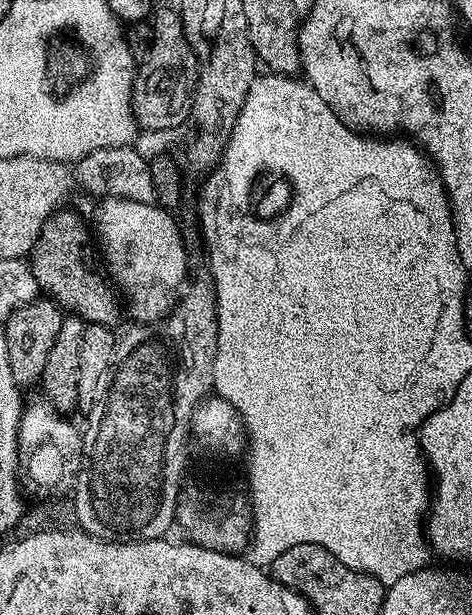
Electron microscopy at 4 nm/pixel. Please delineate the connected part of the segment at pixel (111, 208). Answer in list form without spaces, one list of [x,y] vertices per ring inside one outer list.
[[[123,197],[101,198],[100,205],[102,213],[96,214],[93,221],[100,238],[100,253],[110,260],[109,276],[118,277],[116,285],[124,294],[125,304],[126,301],[130,304],[138,319],[150,323],[165,317],[174,308],[176,294],[183,288],[182,233],[174,229],[175,214],[160,211],[157,204],[136,205]]]

